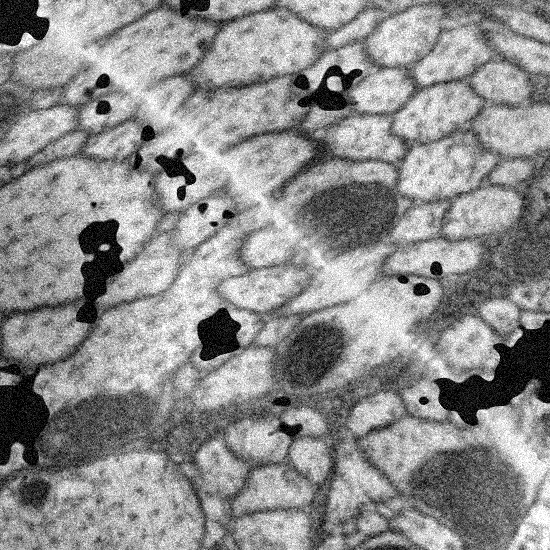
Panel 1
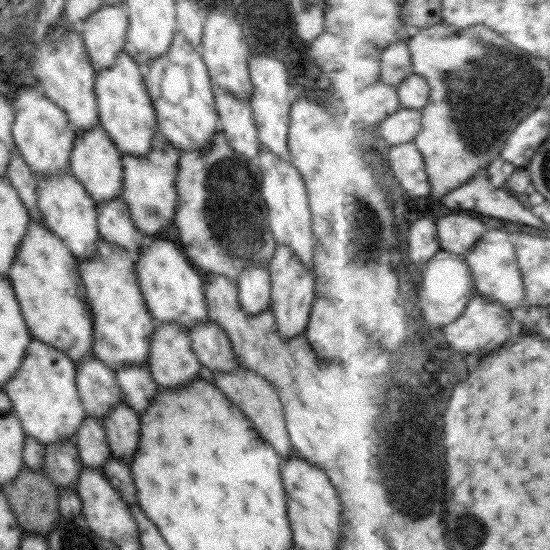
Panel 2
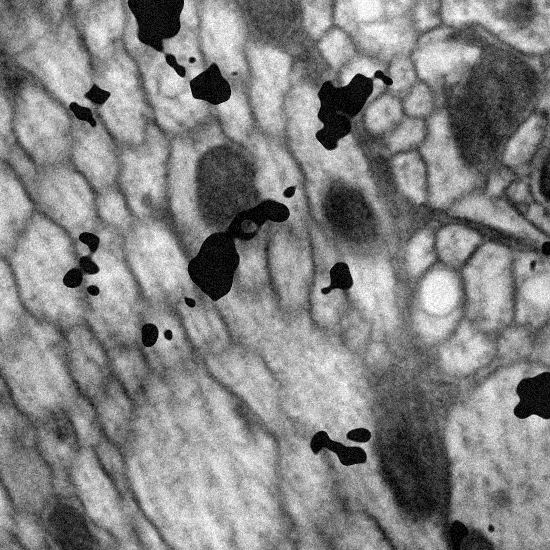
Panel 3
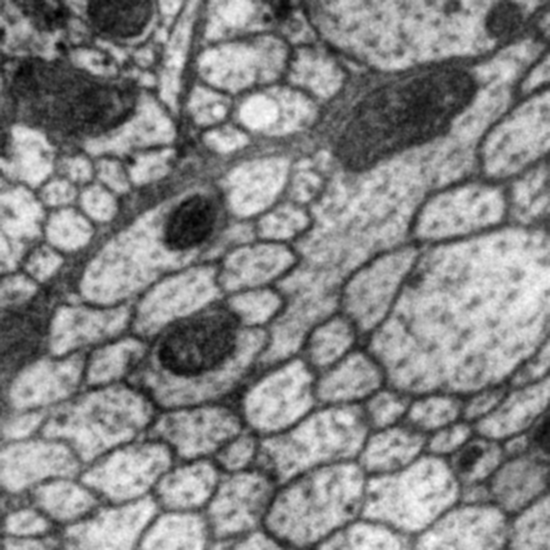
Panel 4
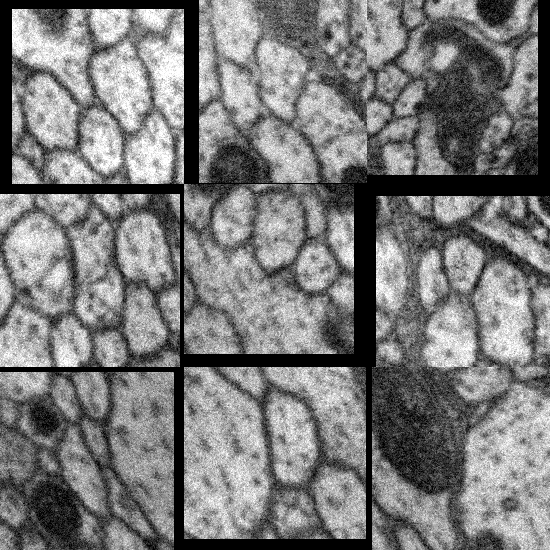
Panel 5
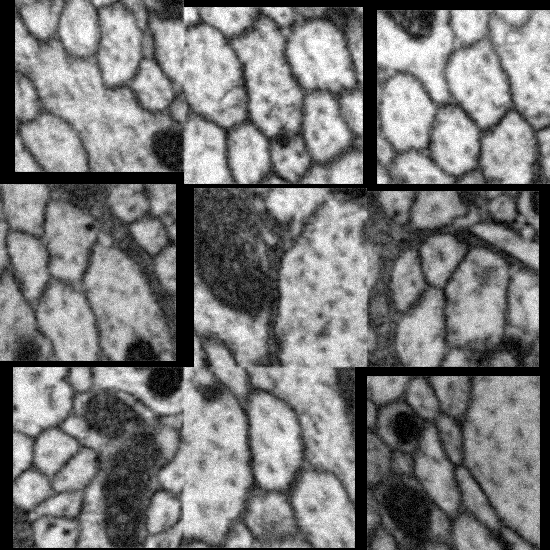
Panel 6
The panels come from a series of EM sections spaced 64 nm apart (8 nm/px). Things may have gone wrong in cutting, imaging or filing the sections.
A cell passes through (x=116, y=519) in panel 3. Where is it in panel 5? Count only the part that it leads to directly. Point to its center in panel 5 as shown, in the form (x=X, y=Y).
(x=81, y=473)

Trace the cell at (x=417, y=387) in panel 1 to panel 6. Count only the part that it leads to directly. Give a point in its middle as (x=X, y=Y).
(x=69, y=506)

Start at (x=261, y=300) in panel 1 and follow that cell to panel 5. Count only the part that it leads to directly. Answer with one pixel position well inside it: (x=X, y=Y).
(x=280, y=232)

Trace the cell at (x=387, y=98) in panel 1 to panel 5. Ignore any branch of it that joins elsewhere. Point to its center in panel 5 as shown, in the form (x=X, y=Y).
(x=101, y=142)

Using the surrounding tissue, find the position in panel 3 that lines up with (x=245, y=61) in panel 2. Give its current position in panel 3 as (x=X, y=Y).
(x=246, y=53)

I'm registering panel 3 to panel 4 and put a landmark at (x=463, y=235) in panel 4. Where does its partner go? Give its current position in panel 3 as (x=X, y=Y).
(x=274, y=467)

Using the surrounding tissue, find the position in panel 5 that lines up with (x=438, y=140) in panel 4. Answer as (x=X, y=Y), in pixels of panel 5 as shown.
(x=378, y=452)

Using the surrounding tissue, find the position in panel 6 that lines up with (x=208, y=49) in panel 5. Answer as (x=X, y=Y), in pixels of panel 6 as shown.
(x=0, y=227)

